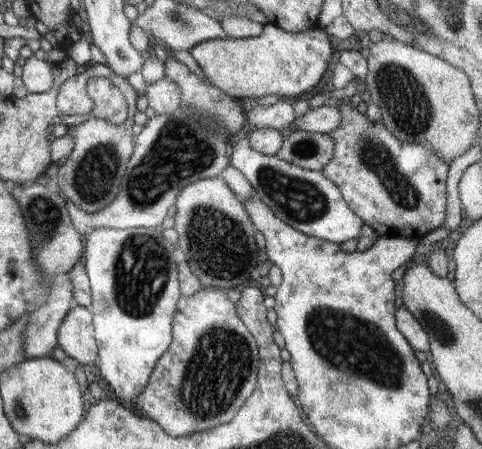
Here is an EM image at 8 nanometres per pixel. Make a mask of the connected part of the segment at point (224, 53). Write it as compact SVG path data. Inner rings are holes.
M269 23L260 35L244 39L211 39L197 43L190 51L205 78L231 98L260 99L276 95L298 98L322 78L331 59L328 36L320 27L288 33Z

